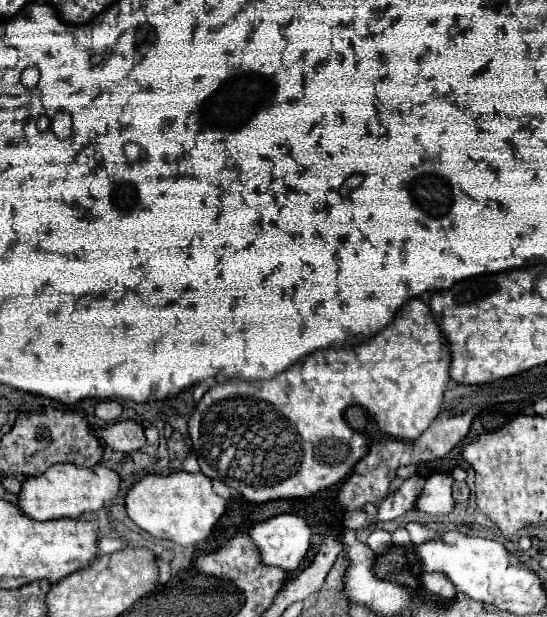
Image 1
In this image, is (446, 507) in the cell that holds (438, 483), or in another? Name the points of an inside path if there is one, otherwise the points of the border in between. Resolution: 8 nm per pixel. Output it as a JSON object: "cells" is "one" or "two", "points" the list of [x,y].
{"cells":"one","points":[[443,495]]}

